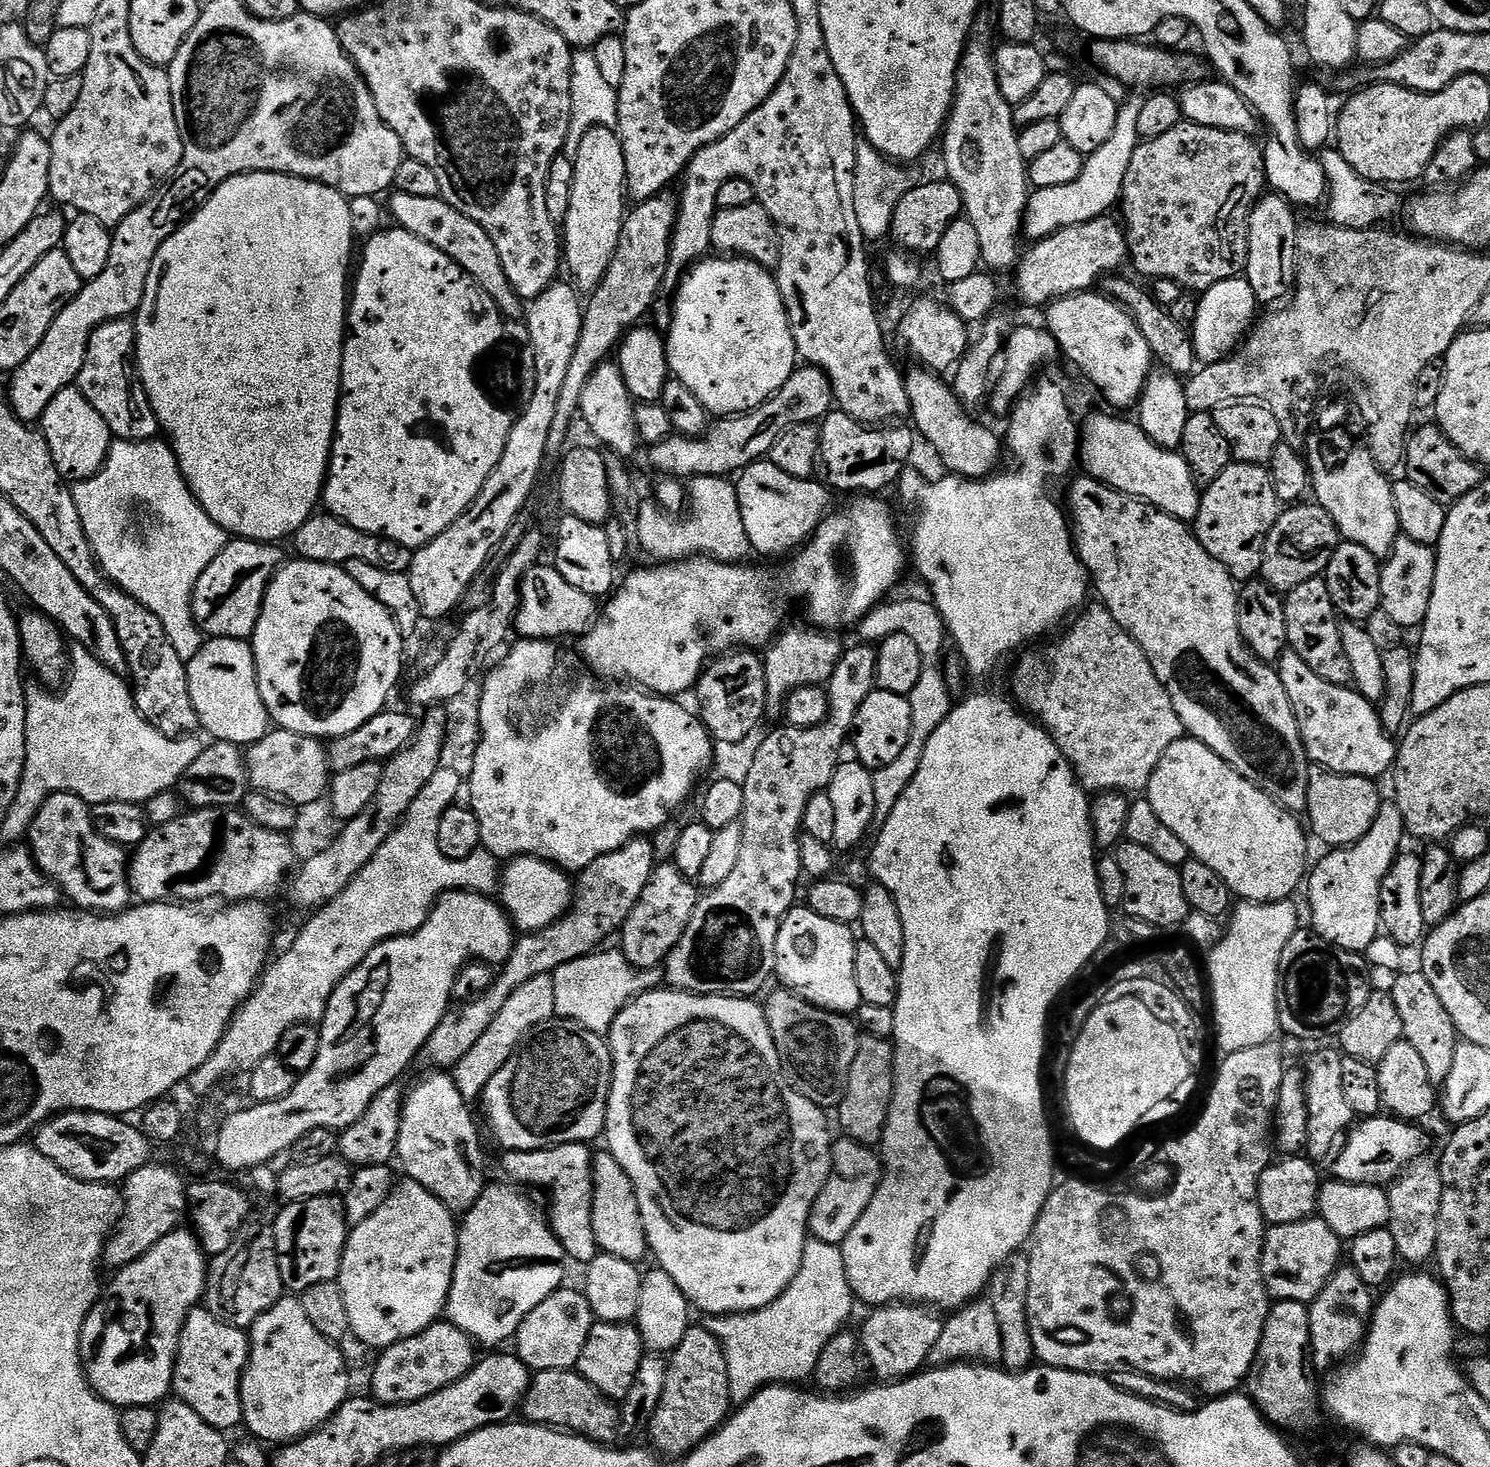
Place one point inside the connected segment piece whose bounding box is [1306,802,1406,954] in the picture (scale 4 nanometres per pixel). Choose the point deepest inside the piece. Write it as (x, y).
(1344, 890)

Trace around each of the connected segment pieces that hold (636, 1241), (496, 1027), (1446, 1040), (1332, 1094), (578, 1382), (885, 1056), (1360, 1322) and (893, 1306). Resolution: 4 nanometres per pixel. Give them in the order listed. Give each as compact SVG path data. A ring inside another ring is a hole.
M607 1150L597 1151L592 1166L592 1221L594 1222L594 1238L601 1253L624 1258L630 1263L639 1265L640 1259L649 1255L650 1249L646 1230L642 1222L642 1214L638 1210L638 1198L634 1194L634 1186L618 1166L618 1162Z
M552 974L536 976L513 992L477 1045L471 1048L470 1054L466 1054L466 1058L462 1058L462 1062L451 1069L454 1086L458 1086L458 1094L462 1094L464 1100L475 1102L481 1099L485 1086L513 1056L517 1045L527 1036L529 1030L556 1016L555 1002Z
M1404 970L1393 980L1396 981L1393 982L1392 988L1390 987L1390 995L1394 998L1394 1007L1398 1009L1398 1015L1402 1017L1404 1039L1410 1042L1410 1046L1414 1046L1414 1050L1418 1050L1430 1082L1443 1086L1446 1078L1450 1078L1450 1069L1454 1067L1454 1054L1458 1043L1454 1018L1450 1018L1446 1006L1442 1006L1442 998L1438 998L1434 986L1430 986L1423 972Z
M1335 1047L1332 1048L1324 1048L1321 1052L1316 1052L1309 1058L1304 1078L1306 1106L1308 1107L1306 1156L1307 1159L1313 1162L1321 1162L1320 1160L1326 1159L1328 1155L1329 1159L1337 1151L1342 1137L1354 1124L1354 1113L1349 1103L1346 1102L1342 1090L1342 1062L1344 1056Z
M575 1370L535 1373L522 1405L522 1416L527 1423L585 1436L587 1440L592 1440L596 1444L612 1446L620 1438L620 1409L617 1401L603 1396Z
M864 1036L858 1046L858 1054L854 1054L854 1066L850 1066L848 1085L844 1088L844 1098L838 1109L840 1128L844 1131L841 1133L859 1144L879 1145L884 1136L895 1085L896 1054L893 1041Z
M1341 1266L1322 1286L1318 1298L1308 1305L1310 1322L1310 1363L1317 1373L1327 1373L1345 1363L1359 1349L1368 1335L1368 1325L1372 1323L1374 1292L1362 1282L1358 1270Z
M893 1302L877 1307L858 1328L863 1355L872 1363L874 1371L884 1382L907 1380L915 1376L930 1361L930 1350L934 1350L944 1329L944 1320L939 1311L911 1302Z

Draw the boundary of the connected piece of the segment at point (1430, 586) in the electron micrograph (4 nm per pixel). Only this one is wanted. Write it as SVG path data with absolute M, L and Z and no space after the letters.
M1403 534L1396 537L1392 552L1383 561L1380 577L1382 578L1382 594L1380 607L1398 626L1405 630L1416 630L1426 618L1426 610L1430 610L1430 594L1434 590L1434 574L1436 573L1435 547L1414 542Z

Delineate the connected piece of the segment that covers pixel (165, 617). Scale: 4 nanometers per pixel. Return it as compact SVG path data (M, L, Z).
M160 438L155 440L113 439L106 462L90 479L75 481L71 485L71 489L74 506L78 506L78 518L82 518L84 533L90 542L90 546L96 552L97 561L102 565L105 576L126 594L130 594L138 602L142 602L142 606L146 606L146 610L158 614L158 622L162 622L162 630L166 630L166 638L170 638L170 642L174 642L174 650L178 650L178 658L182 658L186 662L192 660L194 654L198 654L198 650L202 650L206 639L204 633L196 625L194 610L192 609L192 595L198 586L198 578L202 578L202 574L206 571L206 566L210 566L210 562L214 562L214 558L218 558L218 554L222 554L224 545L228 543L230 537L227 532L222 530L222 526L218 526L214 522L214 518L210 518L210 514L206 514L200 509L200 503L194 499L192 492L188 488L188 483L184 480L182 470L176 461L176 455L172 452L171 443L165 442Z

